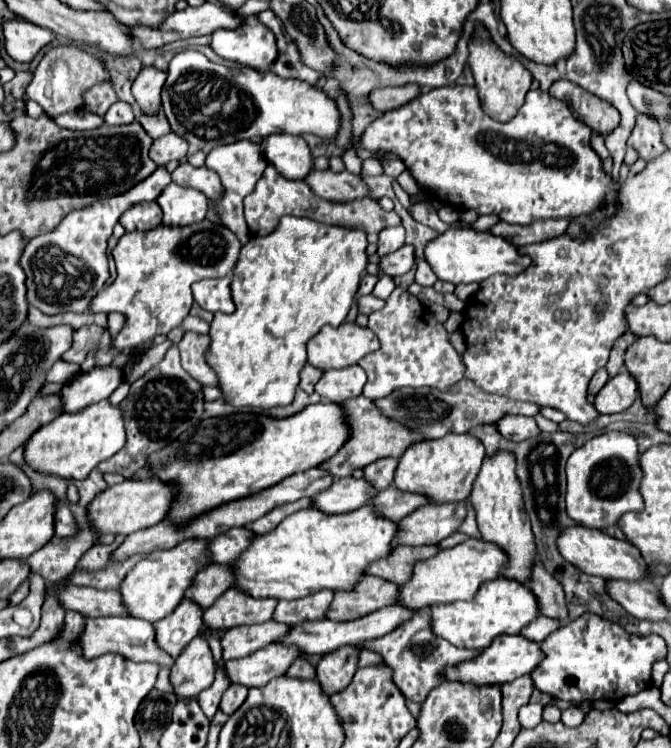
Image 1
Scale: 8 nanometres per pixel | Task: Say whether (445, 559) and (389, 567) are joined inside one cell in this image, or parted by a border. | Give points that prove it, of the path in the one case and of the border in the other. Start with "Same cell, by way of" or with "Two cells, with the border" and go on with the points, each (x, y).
Two cells, with the border (400, 586), (407, 584), (412, 579), (414, 566), (418, 562), (429, 560), (430, 558), (432, 558), (432, 556), (435, 556), (439, 552), (439, 550)

